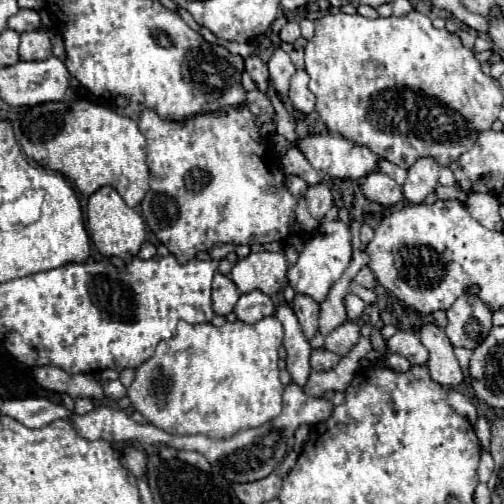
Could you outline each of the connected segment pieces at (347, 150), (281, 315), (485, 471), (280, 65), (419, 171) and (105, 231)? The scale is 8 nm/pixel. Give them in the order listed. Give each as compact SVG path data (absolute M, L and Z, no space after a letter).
M313 134L305 140L297 140L297 146L315 170L329 174L331 178L357 180L379 170L381 162L381 158L371 152L369 146L343 140L343 136Z
M283 304L275 310L275 316L281 320L283 328L285 328L285 340L283 346L287 350L287 372L291 374L293 382L299 386L305 386L311 366L309 366L309 354L311 354L311 346L309 340L305 338L301 324L293 312L291 306Z
M487 450L481 452L481 464L479 464L479 482L487 482L491 476L491 468L493 468L493 458Z
M275 48L267 66L269 66L273 88L277 90L279 96L285 96L289 92L289 78L295 72L295 66L293 66L291 58L281 48Z
M419 158L407 174L407 182L403 184L403 194L409 202L421 204L429 192L435 192L437 178L441 166L433 158Z
M103 186L89 198L87 224L89 224L91 238L103 256L119 256L121 260L131 260L133 256L137 256L141 244L145 242L143 216L137 210L129 208L113 186Z

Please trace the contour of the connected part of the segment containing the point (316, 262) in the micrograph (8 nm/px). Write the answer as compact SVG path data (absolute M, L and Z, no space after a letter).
M335 204L333 208L325 214L325 218L321 220L321 234L319 236L311 236L301 254L299 254L299 260L297 264L289 266L287 268L287 280L289 280L289 286L297 292L297 294L309 294L313 300L317 302L323 302L327 292L329 292L329 286L341 278L343 270L349 266L351 262L351 254L353 254L353 234L349 230L349 226L339 218L339 210Z

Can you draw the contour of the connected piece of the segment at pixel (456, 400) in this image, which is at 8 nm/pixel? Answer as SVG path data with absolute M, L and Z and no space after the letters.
M449 390L449 404L451 404L453 410L457 410L461 416L469 418L471 424L475 424L477 412L475 412L475 406L469 402L469 398L465 398L463 394L459 394L459 392L455 392L455 390Z

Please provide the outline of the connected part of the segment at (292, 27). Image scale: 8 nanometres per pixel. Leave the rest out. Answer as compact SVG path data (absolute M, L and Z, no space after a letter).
M287 22L287 24L281 28L281 32L279 32L279 38L281 38L283 42L295 42L299 36L301 36L301 32L299 32L299 24L297 24L297 22Z

